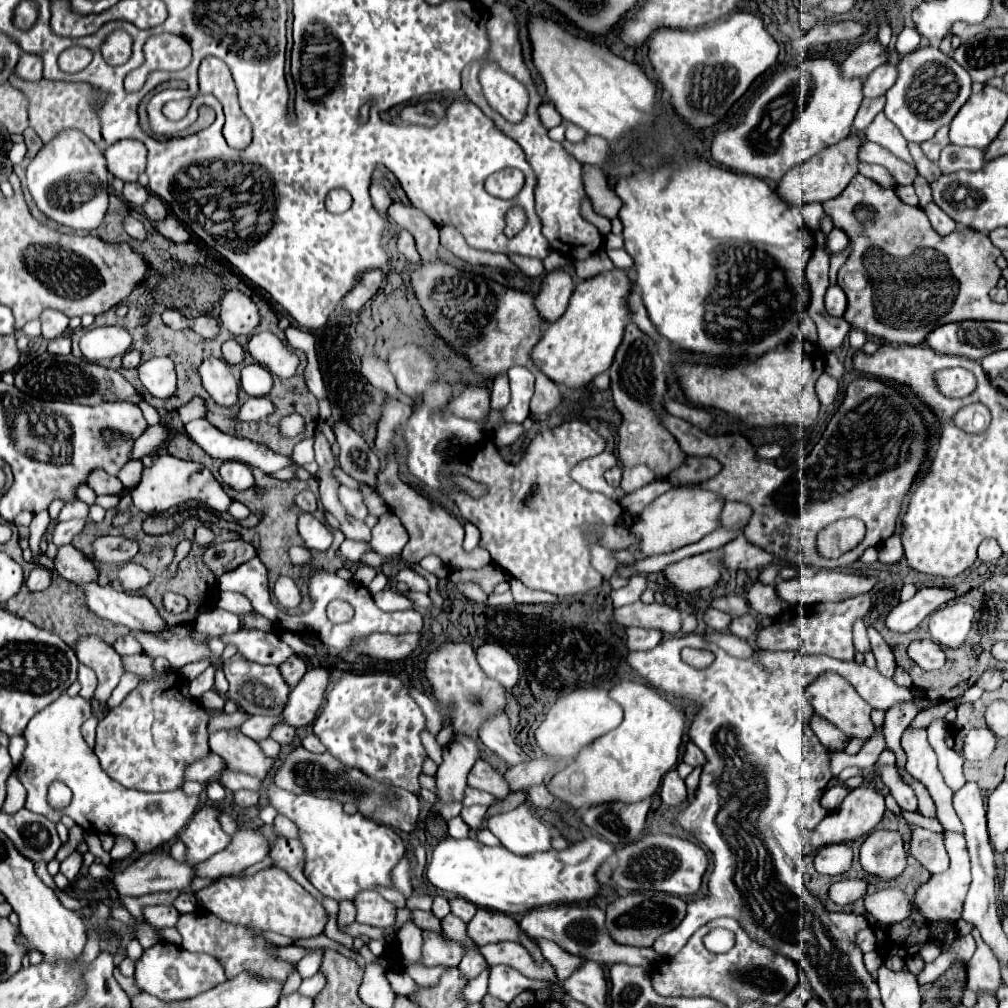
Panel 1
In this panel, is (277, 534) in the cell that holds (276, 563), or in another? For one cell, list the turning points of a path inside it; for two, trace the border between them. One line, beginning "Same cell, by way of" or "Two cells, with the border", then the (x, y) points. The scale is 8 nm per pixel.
Same cell, by way of (274, 549)

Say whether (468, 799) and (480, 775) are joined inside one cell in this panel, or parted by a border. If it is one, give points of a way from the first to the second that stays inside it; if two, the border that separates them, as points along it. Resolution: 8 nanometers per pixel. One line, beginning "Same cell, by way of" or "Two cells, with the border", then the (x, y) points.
Two cells, with the border (468, 785), (471, 786), (471, 788), (476, 788), (485, 792), (489, 792), (489, 794), (492, 794), (494, 797)

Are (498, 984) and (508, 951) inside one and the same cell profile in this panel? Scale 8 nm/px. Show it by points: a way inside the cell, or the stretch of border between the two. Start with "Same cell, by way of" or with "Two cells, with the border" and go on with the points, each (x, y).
Two cells, with the border (490, 967), (499, 965), (510, 966), (511, 968), (515, 968), (515, 970), (518, 970), (521, 974), (524, 974), (527, 978), (544, 980)

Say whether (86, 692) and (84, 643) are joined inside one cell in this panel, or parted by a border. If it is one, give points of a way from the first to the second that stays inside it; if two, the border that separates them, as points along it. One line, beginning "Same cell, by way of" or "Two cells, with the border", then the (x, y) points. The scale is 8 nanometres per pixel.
Two cells, with the border (80, 664), (85, 664), (85, 666), (92, 668), (95, 671), (95, 674), (97, 675), (98, 686), (95, 690), (94, 699)

